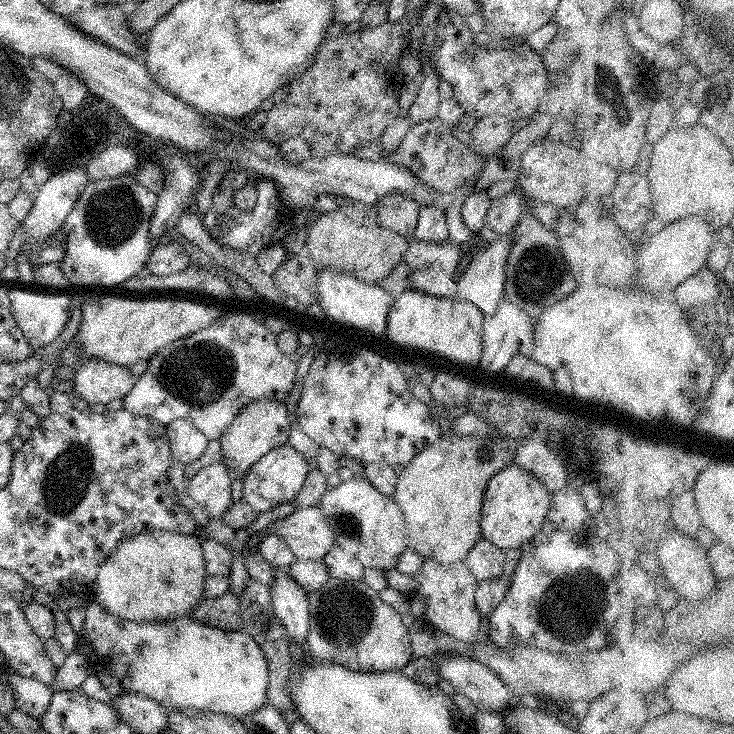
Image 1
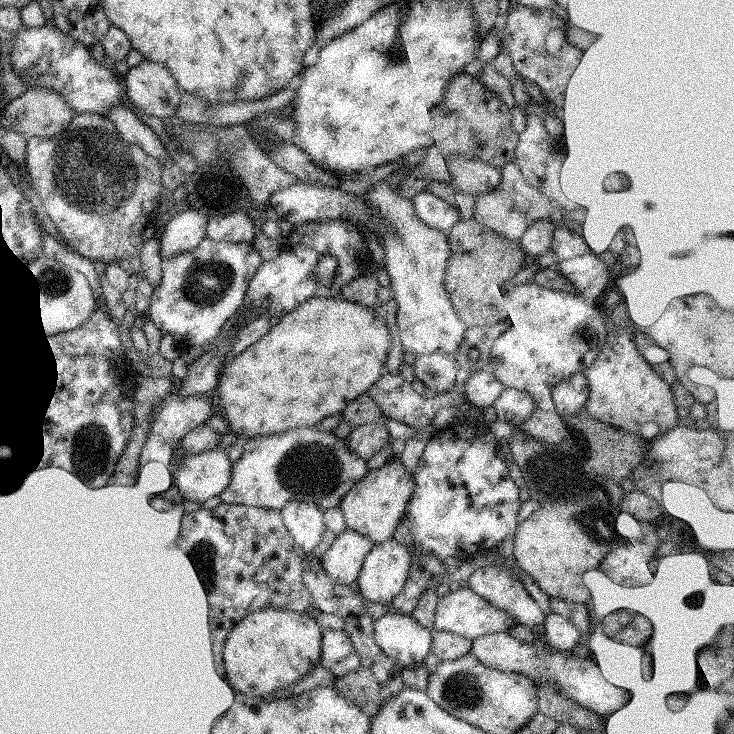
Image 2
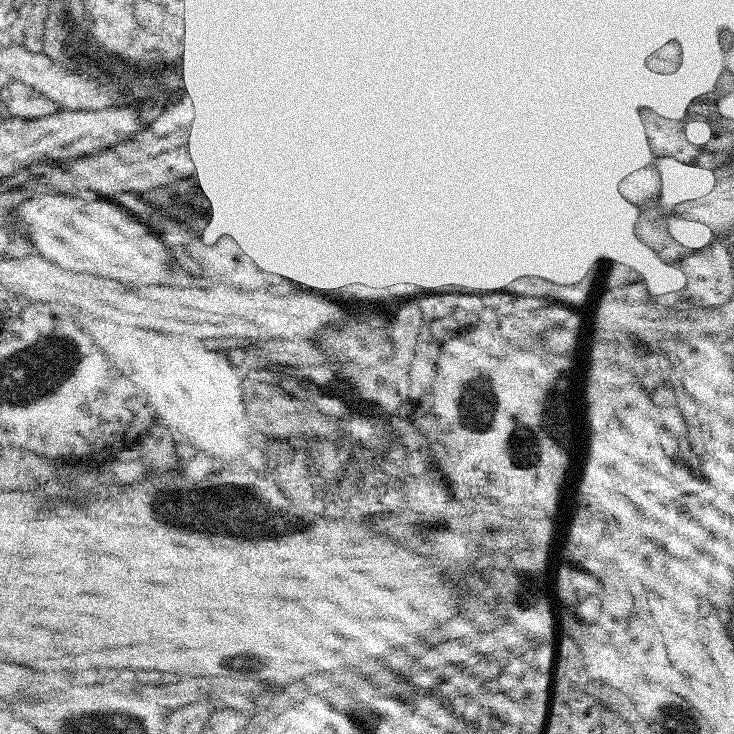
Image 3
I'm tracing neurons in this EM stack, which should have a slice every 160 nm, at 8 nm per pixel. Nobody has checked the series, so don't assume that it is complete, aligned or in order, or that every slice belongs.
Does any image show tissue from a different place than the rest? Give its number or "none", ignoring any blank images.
3

